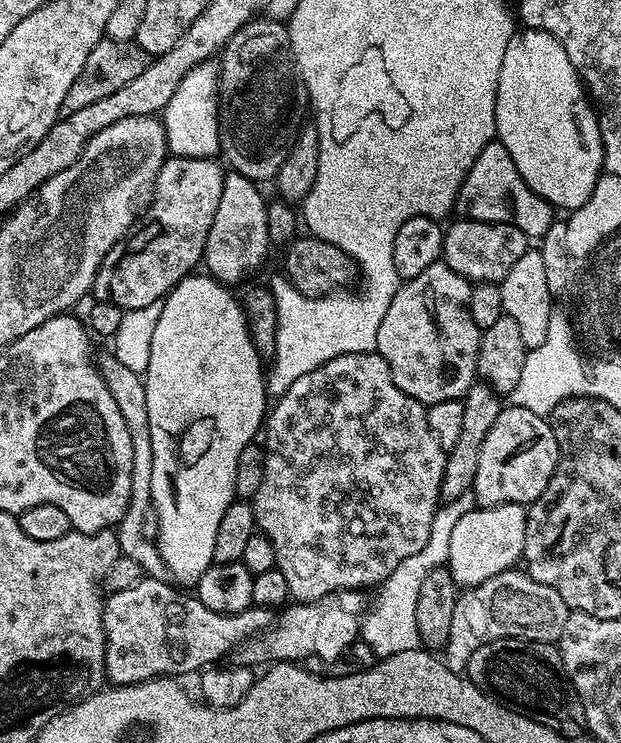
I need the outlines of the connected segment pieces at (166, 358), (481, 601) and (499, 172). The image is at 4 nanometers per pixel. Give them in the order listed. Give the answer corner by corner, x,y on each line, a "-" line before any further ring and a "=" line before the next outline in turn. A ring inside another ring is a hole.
189,274
179,281
171,289
168,295
161,303
161,312
154,326
154,333
152,334
151,344
149,346
149,360
152,361
152,366
147,366
143,381
145,386
146,396
146,414
147,421
150,425
150,450
154,454
154,462
152,463
152,469
150,470
150,494
152,495
152,507
151,511
154,513
154,520
156,516
156,532
154,531
154,539
158,550
162,554
162,562
166,562
166,570
170,570
172,580
177,585
188,584
188,586
194,586
202,578
202,574
206,574
206,570
211,568
214,563
214,538
218,535
218,525
222,522
222,514
226,514
226,510
230,507
233,500
237,499
235,492
235,474
236,467
239,464
240,455
243,454
243,450
249,447
253,443
252,439
257,439
258,433
261,431
262,425
266,420
266,404
264,408
264,400
266,401
266,372
260,369
260,360
262,360
261,353
257,352
256,344
252,340
252,336
248,333
248,320
244,316
244,307
240,305
237,293
233,291
227,284
222,284
220,281
215,280
211,274
203,274
204,276
196,276
197,274
=
509,570
494,574
494,578
486,578
486,582
463,589
457,595
454,618
450,618
450,638
442,649
444,665
463,673
470,662
470,654
474,654
478,646
486,646
495,640
514,638
556,644
562,634
562,626
566,626
569,611
558,590
550,590
550,586
534,582
527,571
=
496,140
483,148
467,172
455,211
469,220
516,225
530,240
540,240
556,218
552,205
526,186
509,152

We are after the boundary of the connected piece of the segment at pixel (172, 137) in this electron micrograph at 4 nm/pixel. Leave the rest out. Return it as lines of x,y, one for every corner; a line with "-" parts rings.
215,59
203,60
178,82
174,98
163,110
162,123
171,155
212,158
220,152
220,66

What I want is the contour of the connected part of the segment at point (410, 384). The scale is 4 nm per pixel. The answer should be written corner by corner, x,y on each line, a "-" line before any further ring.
437,262
426,266
418,278
401,283
394,294
394,302
390,302
390,310
386,310
382,318
382,326
378,326
376,351
390,366
390,374
398,386
410,398
419,404
429,405
447,400
458,400
468,392
471,384
477,383
476,359
480,349
482,329
476,325
470,314
470,298
472,297
473,283
462,278
462,274
454,274
450,266

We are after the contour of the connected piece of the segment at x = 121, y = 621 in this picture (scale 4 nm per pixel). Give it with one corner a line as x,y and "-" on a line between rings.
147,578
126,590
111,593
104,602
104,641
106,642
106,676
109,681
121,684
140,684
143,680
180,678
183,672
195,673
205,666
217,663
219,656
231,653
245,640
265,632
274,623
271,608
253,606
244,612
225,614
215,612
198,598
187,604
184,596
171,583
163,584

